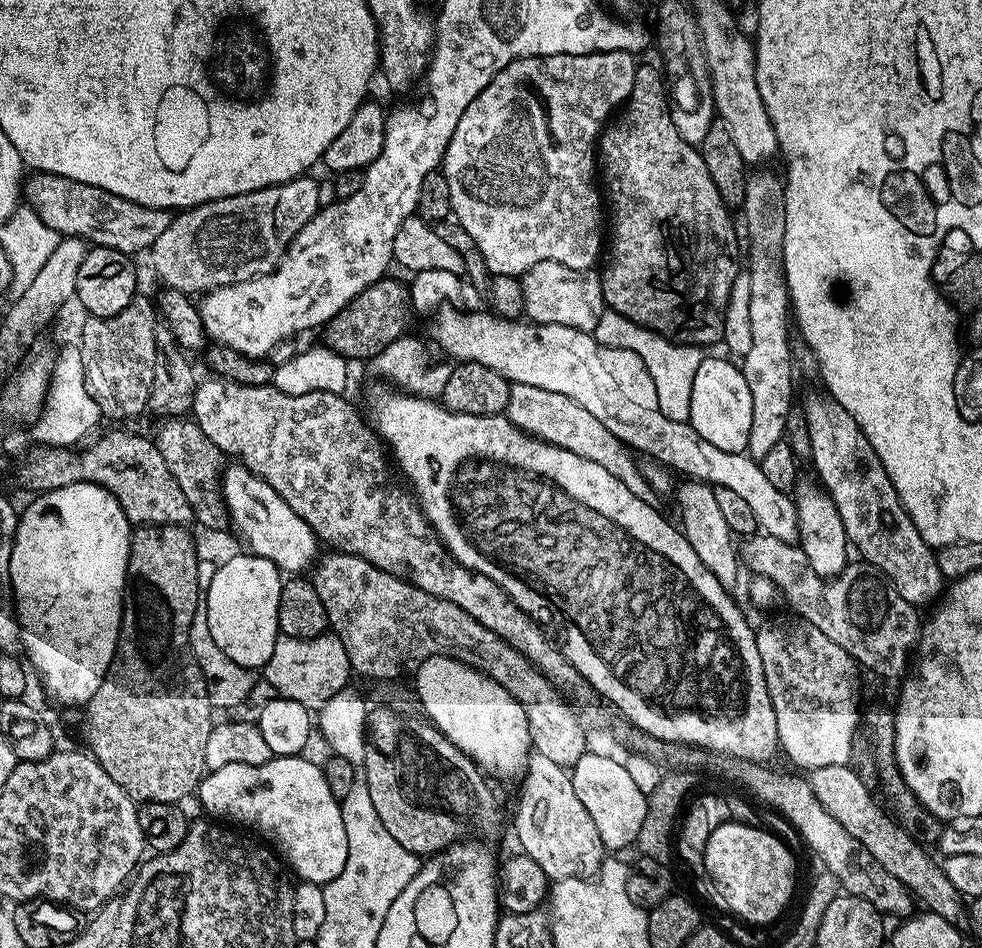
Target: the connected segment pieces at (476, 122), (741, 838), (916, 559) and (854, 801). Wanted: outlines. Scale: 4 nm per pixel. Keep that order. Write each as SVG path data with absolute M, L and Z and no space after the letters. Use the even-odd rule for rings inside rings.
M593 54L590 56L527 56L526 58L522 58L518 63L512 63L507 70L500 73L498 79L494 79L490 82L490 86L486 86L482 91L478 94L478 98L474 98L474 102L470 102L470 106L466 106L466 110L462 114L462 118L458 118L458 126L454 130L454 134L450 138L450 142L448 143L448 148L444 152L444 159L442 161L442 173L444 172L444 180L448 183L448 200L452 203L452 212L451 214L454 217L454 220L461 224L462 227L465 228L467 234L470 234L470 237L474 238L474 243L477 246L478 250L482 252L482 258L485 259L485 264L488 267L489 273L495 275L510 275L515 276L517 278L523 276L526 270L530 270L530 266L534 266L538 262L546 262L547 260L553 260L554 262L558 262L562 266L570 266L574 270L588 270L593 267L592 263L595 262L596 259L600 256L600 227L605 227L606 220L600 217L600 204L602 208L602 192L600 196L600 192L596 189L596 180L592 175L597 175L598 172L598 148L597 141L599 141L602 133L602 129L609 123L610 117L627 101L628 95L630 94L630 90L634 86L634 78L636 77L636 73L638 71L638 60L637 57L632 54L625 55L623 57L624 64L616 64L611 68L610 65L607 64L605 57L600 54ZM520 72L520 88L516 84L512 84L516 80L516 75ZM612 72L616 76L621 76L624 81L621 82L620 88L611 88L612 84Z
M729 822L718 826L714 834L710 834L710 842L704 851L703 871L708 872L718 895L724 904L736 916L749 920L752 924L768 924L776 920L784 912L788 899L792 896L792 887L796 880L792 875L796 872L796 864L792 861L792 852L772 832L763 832L752 824L735 824Z
M827 394L806 397L802 411L810 434L810 446L812 447L810 463L816 467L816 472L820 475L819 483L824 491L831 495L834 506L842 518L842 526L848 535L849 545L855 551L857 548L865 556L861 557L881 573L884 579L898 590L898 594L902 594L902 598L906 598L906 602L923 606L923 604L931 605L933 602L939 601L946 588L946 579L939 572L936 561L937 553L925 542L922 534L918 534L908 512L900 505L898 494L894 490L882 462L878 462L878 454L874 454L870 442L866 442L858 422L854 422L854 418L850 418L850 414L845 408Z
M822 766L811 769L809 776L812 777L807 777L806 783L814 790L814 798L818 798L818 802L844 827L850 838L858 838L858 842L874 854L876 861L887 872L894 874L894 878L898 878L898 882L902 882L919 903L921 900L927 911L938 914L938 918L946 918L946 922L953 926L965 919L965 901L960 892L950 886L950 878L946 878L943 867L924 853L927 852L925 845L914 842L914 838L910 838L910 834L906 834L906 830L902 830L878 802L876 805L863 778L852 766Z

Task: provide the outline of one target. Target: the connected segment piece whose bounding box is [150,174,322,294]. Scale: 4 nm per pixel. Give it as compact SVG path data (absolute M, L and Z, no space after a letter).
M308 174L297 176L284 184L271 184L268 188L211 200L197 208L183 209L179 214L173 215L169 226L151 246L153 270L165 280L163 283L167 287L189 294L207 294L216 288L246 282L272 272L283 258L284 251L291 246L298 230L302 230L306 222L315 218L322 207L318 198L320 185L310 177Z

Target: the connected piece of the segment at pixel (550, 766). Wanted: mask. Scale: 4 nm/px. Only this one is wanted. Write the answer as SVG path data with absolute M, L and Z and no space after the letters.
M532 754L528 757L522 783L524 785L520 788L520 797L516 800L516 813L512 816L512 824L516 827L516 840L520 843L519 851L534 858L534 862L542 866L542 870L552 882L564 880L568 876L587 877L595 873L601 860L605 859L606 849L602 838L598 838L594 818L590 818L586 806L582 806L578 794L574 794L571 775L562 766L550 762L550 758Z

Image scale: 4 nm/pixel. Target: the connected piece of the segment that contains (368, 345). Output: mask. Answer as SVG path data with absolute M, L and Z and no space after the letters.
M385 278L374 282L362 294L358 294L326 325L327 347L343 356L348 362L365 360L371 362L382 350L409 331L408 323L414 317L414 309L409 300L409 289L396 280Z

